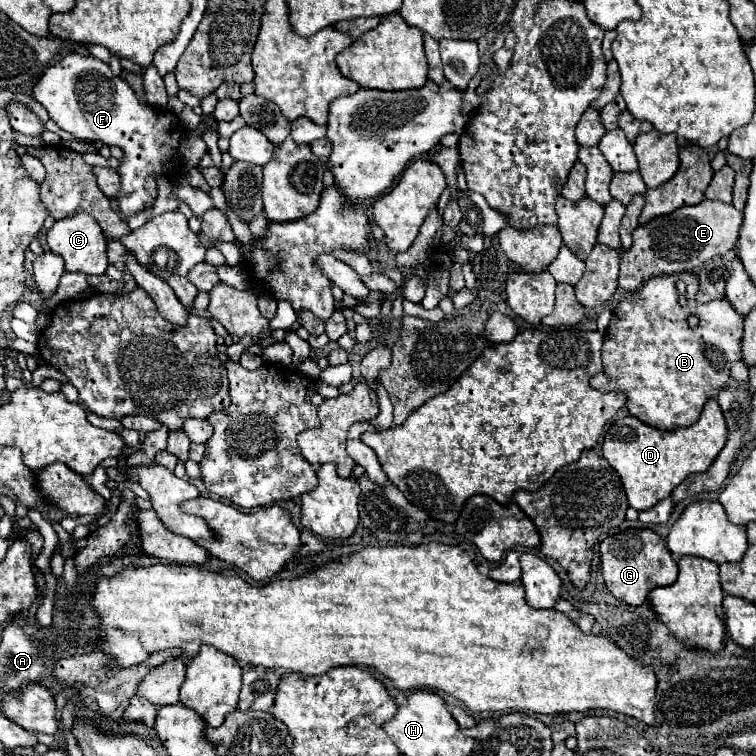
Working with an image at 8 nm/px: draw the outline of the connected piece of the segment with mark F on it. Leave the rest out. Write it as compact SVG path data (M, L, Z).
M69 52L61 60L51 64L35 84L33 98L39 104L43 104L43 108L49 112L49 118L61 130L73 134L79 140L97 140L103 142L105 146L119 146L123 150L123 160L121 166L117 168L117 174L121 178L121 188L115 198L125 218L153 208L157 198L157 178L165 174L169 160L177 154L177 148L185 136L183 122L167 110L159 111L147 104L139 104L129 84L121 76L115 76L107 62L79 52Z

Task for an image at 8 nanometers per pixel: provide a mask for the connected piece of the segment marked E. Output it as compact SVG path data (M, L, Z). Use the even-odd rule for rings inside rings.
M703 200L697 206L683 206L667 216L653 218L647 226L639 226L633 232L633 246L627 252L621 252L621 274L619 288L637 290L651 276L691 272L695 266L711 260L713 256L727 254L737 244L737 232L743 220L733 204Z

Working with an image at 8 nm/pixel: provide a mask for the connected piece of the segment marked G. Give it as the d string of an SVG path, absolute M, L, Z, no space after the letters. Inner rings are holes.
M629 528L607 536L601 542L601 572L609 592L629 606L639 606L647 594L659 586L671 586L677 580L677 562L667 552L665 540L649 528Z

